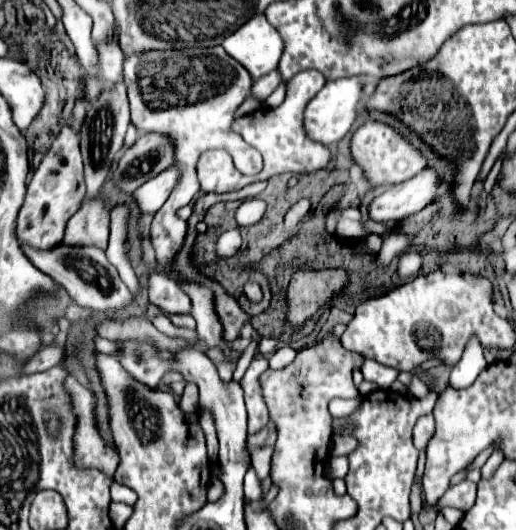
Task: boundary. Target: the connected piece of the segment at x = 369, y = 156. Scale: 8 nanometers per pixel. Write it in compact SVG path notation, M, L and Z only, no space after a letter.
M367 121L355 131L353 141L351 141L351 153L353 153L355 163L363 167L365 177L375 185L407 181L427 167L425 153L419 151L417 145L411 143L403 133L399 133L397 129L381 121Z

